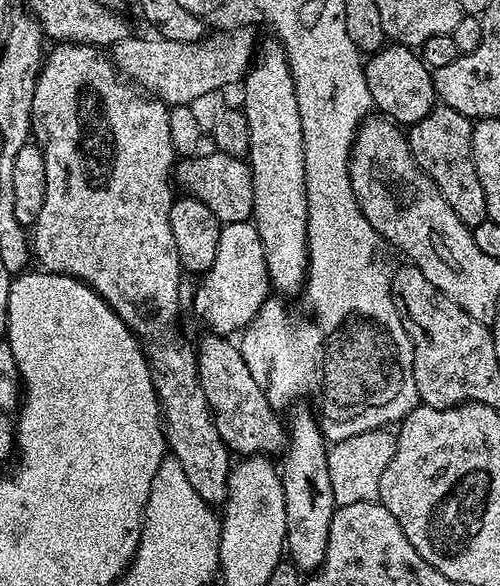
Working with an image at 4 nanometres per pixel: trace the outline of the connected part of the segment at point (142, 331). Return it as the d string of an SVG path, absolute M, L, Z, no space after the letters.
M60 42L55 45L52 53L47 53L43 61L36 85L34 86L34 100L32 112L32 133L35 143L42 150L42 158L46 162L46 202L42 202L42 210L38 214L38 222L30 232L30 248L34 253L41 269L45 272L73 276L75 280L81 280L86 286L101 296L114 310L114 314L122 320L133 336L140 341L144 349L144 357L148 359L148 368L152 371L152 381L156 397L160 403L160 415L167 451L171 459L176 460L182 466L182 474L186 474L186 482L194 486L194 494L202 498L209 506L223 505L228 498L228 473L230 471L230 453L228 447L222 442L218 434L218 426L214 426L214 418L210 406L206 402L206 394L202 391L202 382L198 382L198 366L196 365L196 353L191 347L184 345L180 337L180 276L182 269L178 258L178 246L174 246L174 233L170 230L170 206L174 199L174 165L178 160L178 153L174 142L170 138L170 111L169 105L163 100L153 98L145 94L139 87L133 86L125 77L116 70L107 55L104 56L99 47L90 44L72 44Z

